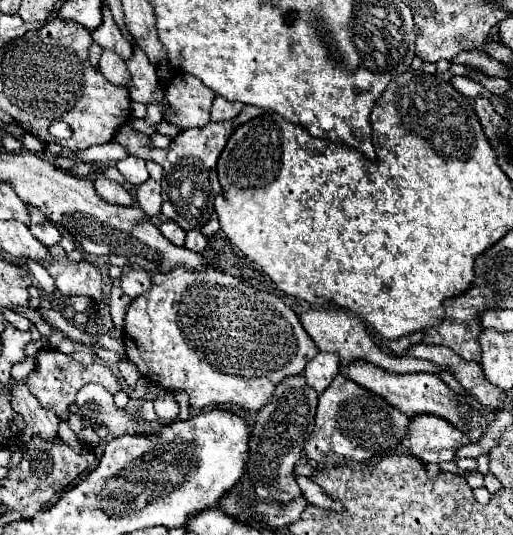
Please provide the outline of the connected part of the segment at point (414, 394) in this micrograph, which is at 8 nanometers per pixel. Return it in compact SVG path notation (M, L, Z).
M357 360L357 362L351 362L347 366L339 364L339 372L349 376L349 380L359 382L359 386L363 386L365 390L371 390L373 394L385 398L391 406L397 406L397 410L401 410L407 416L437 414L437 416L445 418L447 422L451 422L457 428L463 426L461 424L463 422L461 412L457 410L457 404L453 402L453 392L435 374L425 374L425 372L419 372L419 374L393 374L393 372L387 372L387 370L383 370L383 368L379 368L371 362L365 362L365 360Z

